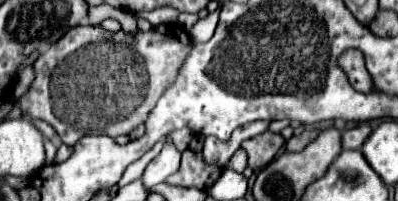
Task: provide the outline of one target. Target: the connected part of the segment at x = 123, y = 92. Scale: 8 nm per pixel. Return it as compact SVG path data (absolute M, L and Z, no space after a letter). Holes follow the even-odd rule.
M177 23L157 25L149 33L139 31L135 37L125 31L111 35L99 25L73 27L33 63L35 79L29 91L17 99L17 107L31 119L47 121L69 147L89 133L127 135L145 123L165 87L177 77L189 49L191 39ZM139 65L147 77L139 77Z

